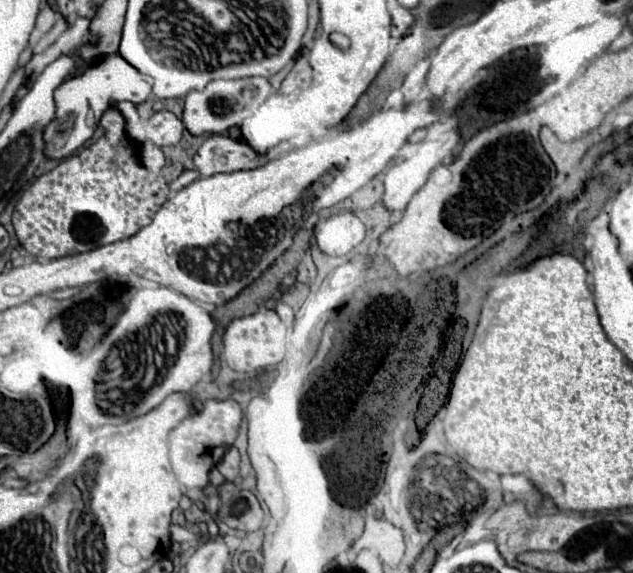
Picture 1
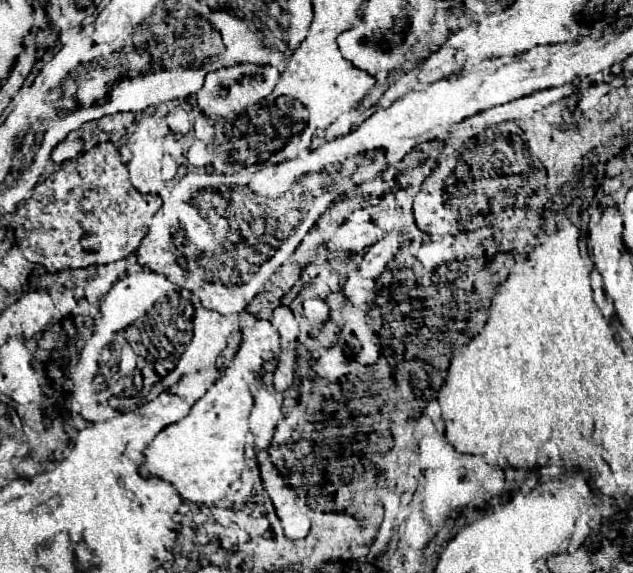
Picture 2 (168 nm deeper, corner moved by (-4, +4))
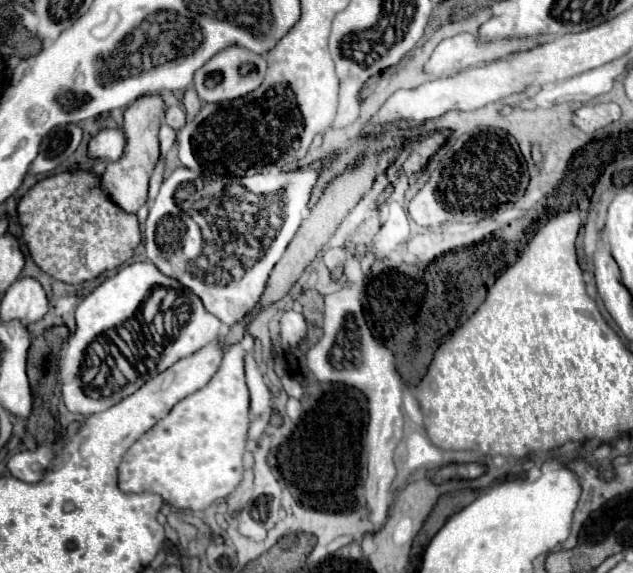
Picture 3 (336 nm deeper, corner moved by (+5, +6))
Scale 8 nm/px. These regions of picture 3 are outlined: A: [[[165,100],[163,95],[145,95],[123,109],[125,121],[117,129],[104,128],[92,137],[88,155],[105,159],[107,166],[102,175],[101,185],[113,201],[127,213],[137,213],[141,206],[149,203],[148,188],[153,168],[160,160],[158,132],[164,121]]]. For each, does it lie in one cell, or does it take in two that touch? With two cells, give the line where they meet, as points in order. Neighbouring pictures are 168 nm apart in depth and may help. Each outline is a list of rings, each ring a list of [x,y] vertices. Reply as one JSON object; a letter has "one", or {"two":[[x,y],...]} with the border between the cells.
{"A":{"two":[[120,126],[125,140],[122,153],[119,158],[107,162]]}}

